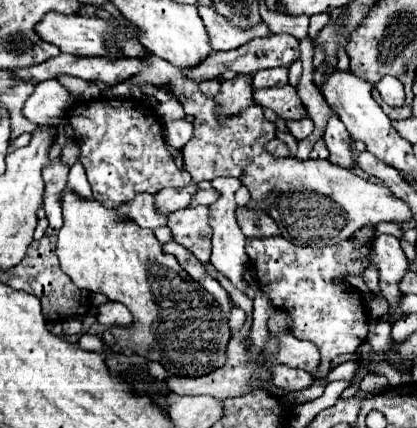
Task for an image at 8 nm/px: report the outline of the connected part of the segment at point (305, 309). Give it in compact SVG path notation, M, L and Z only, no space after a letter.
M364 226L350 240L324 248L296 246L282 236L246 240L246 254L250 258L250 266L256 272L260 290L278 310L290 314L288 330L298 340L308 340L316 344L320 352L320 366L314 372L314 378L326 376L334 358L338 358L340 354L356 352L358 346L366 340L368 308L364 306L360 292L352 286L340 288L340 284L336 284L334 280L342 280L346 284L348 276L364 272L374 234L374 226Z

